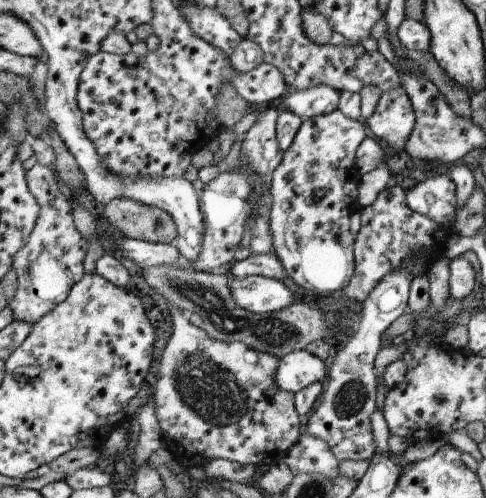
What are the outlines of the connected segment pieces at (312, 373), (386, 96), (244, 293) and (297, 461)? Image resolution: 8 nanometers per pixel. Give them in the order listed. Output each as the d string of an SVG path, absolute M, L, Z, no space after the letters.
M304 349L291 352L279 362L275 386L295 393L313 382L321 383L325 379L327 365L327 362L321 362L317 356Z
M401 86L391 88L389 92L382 92L375 112L364 122L367 133L377 140L387 154L399 154L405 148L405 142L414 126L414 112Z
M230 275L229 286L237 304L254 314L283 311L293 306L296 293L283 282L265 276L237 278Z
M305 433L289 452L286 464L294 474L319 474L329 482L333 482L338 475L338 462L329 452L327 444Z

